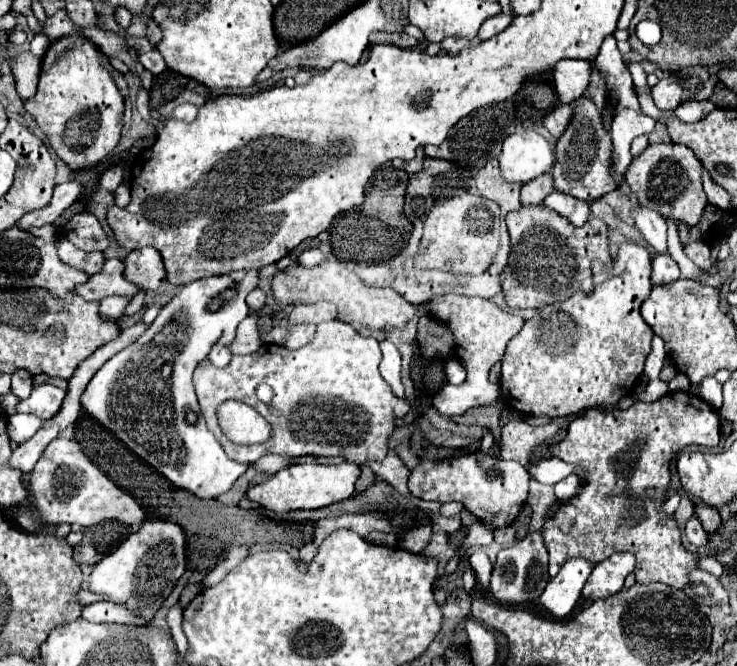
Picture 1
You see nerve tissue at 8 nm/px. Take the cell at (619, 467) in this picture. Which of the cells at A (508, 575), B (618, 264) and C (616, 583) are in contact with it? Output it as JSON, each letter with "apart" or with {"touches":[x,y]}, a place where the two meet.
{"A":{"touches":[547,553]},"B":{"touches":[597,406]},"C":{"touches":[621,551]}}

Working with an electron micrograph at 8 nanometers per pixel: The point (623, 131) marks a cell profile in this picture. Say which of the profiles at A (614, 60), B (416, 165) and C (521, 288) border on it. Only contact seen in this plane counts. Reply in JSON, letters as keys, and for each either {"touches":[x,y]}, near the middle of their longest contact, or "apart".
{"A":{"touches":[628,107]},"B":"apart","C":"apart"}

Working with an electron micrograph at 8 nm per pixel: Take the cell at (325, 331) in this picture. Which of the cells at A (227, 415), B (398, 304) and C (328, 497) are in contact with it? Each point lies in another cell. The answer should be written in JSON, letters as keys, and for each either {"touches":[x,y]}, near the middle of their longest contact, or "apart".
{"A":{"touches":[253,409]},"B":{"touches":[347,323]},"C":{"touches":[353,462]}}

